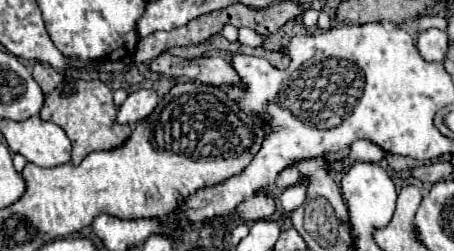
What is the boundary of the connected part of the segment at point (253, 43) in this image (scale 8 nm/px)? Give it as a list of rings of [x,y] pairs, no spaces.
[[[242,28],[242,30],[240,30],[240,40],[238,40],[238,42],[244,44],[244,46],[250,46],[250,48],[258,48],[258,46],[264,44],[264,40],[266,40],[266,38],[258,36],[254,30]]]

